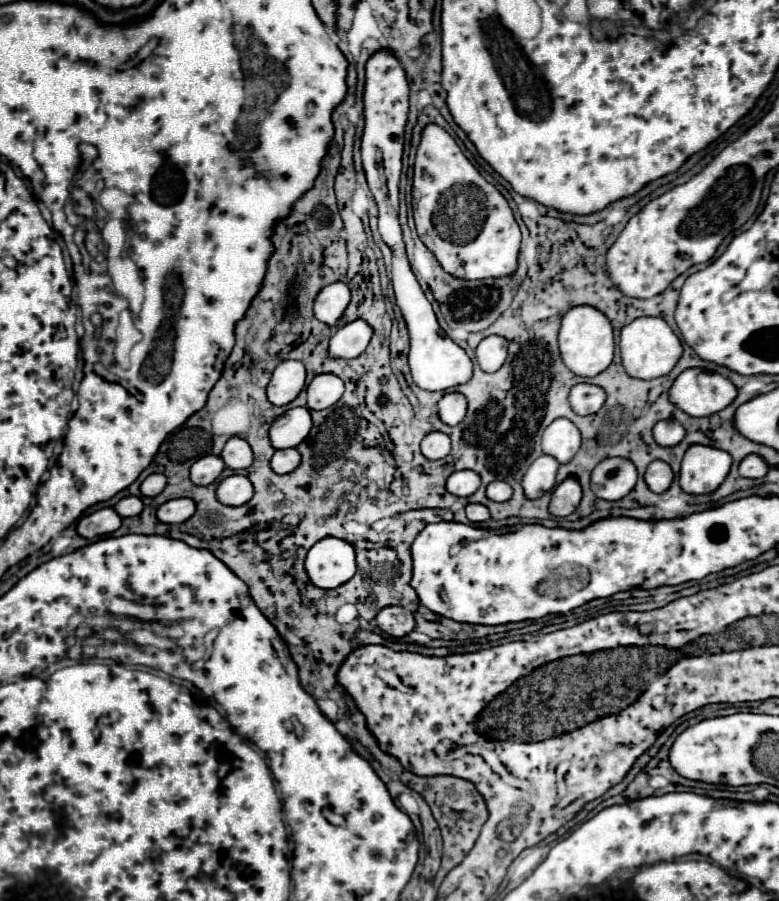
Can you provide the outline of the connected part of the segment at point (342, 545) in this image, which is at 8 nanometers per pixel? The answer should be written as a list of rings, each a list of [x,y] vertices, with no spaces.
[[[323,538],[311,546],[305,570],[317,588],[337,588],[355,574],[355,550],[339,538]]]

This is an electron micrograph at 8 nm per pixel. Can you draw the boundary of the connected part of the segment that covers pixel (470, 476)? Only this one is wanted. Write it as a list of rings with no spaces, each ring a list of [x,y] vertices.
[[[453,472],[447,478],[447,492],[457,496],[457,498],[469,498],[471,494],[475,494],[475,490],[479,488],[479,476],[475,476],[475,472]]]

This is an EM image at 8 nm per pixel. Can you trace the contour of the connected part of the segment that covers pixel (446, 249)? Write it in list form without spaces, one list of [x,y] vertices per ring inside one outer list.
[[[427,124],[421,136],[415,158],[413,208],[421,242],[435,254],[447,274],[461,280],[505,278],[515,274],[521,230],[507,200],[479,174],[457,142],[437,124]]]

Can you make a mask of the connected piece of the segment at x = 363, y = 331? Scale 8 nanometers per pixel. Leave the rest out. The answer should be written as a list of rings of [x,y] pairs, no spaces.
[[[355,320],[339,328],[327,348],[327,354],[331,358],[357,358],[359,354],[365,352],[369,340],[371,340],[371,326],[365,320]]]

